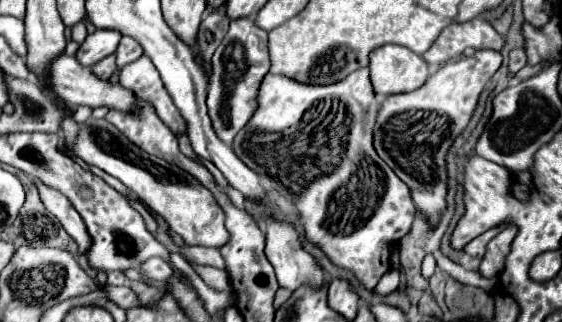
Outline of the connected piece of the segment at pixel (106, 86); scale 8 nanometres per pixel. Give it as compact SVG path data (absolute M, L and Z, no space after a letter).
M67 54L59 56L59 60L55 60L55 64L51 64L51 84L53 84L53 92L71 106L75 106L75 104L77 106L85 104L91 108L105 106L105 108L113 108L119 112L131 112L131 114L135 114L139 108L139 100L131 90L123 88L121 84L111 84L109 80L95 76L91 68L79 64L77 58L71 58Z

